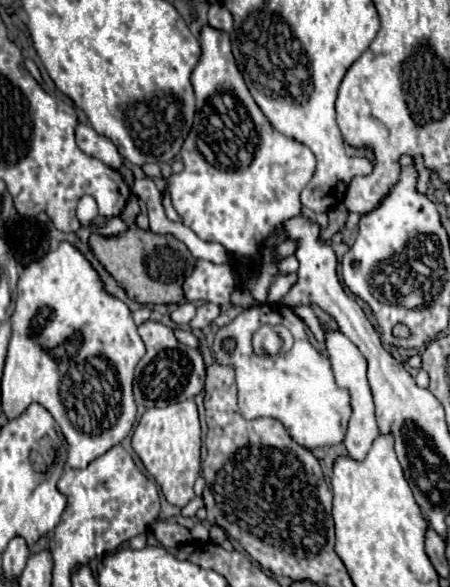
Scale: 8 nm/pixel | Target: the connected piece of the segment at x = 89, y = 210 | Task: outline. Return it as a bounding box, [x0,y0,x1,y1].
[76,196,98,226]

